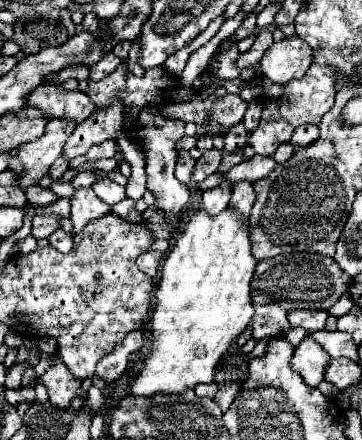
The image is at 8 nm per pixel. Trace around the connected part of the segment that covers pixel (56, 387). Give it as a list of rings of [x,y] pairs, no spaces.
[[[53,356],[53,364],[45,370],[41,382],[47,388],[49,402],[57,410],[67,410],[71,400],[81,394],[81,380],[69,372],[69,368],[63,364],[63,360],[59,360],[59,356]]]

